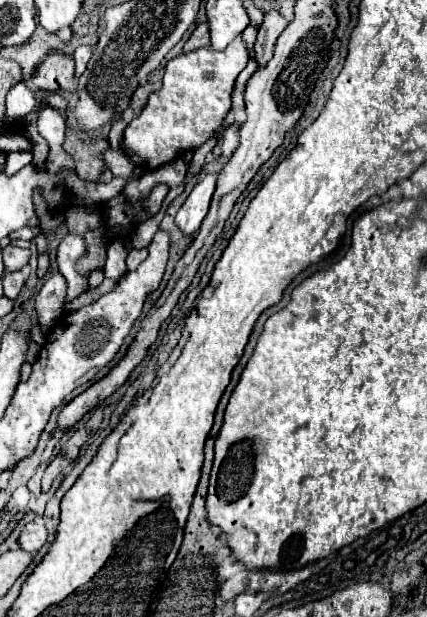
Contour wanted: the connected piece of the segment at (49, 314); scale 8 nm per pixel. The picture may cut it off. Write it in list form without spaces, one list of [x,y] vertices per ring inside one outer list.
[[[52,273],[44,281],[36,297],[36,317],[42,327],[50,327],[60,317],[60,309],[64,309],[66,287],[68,285],[60,273]]]

